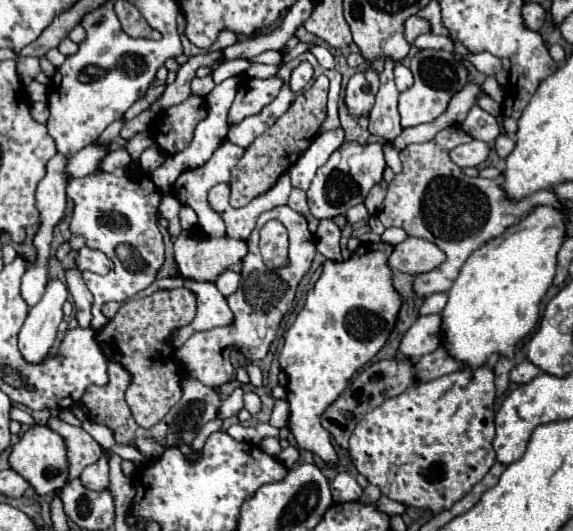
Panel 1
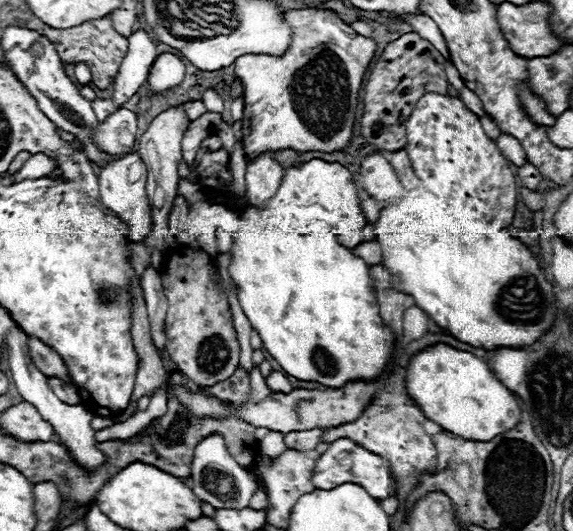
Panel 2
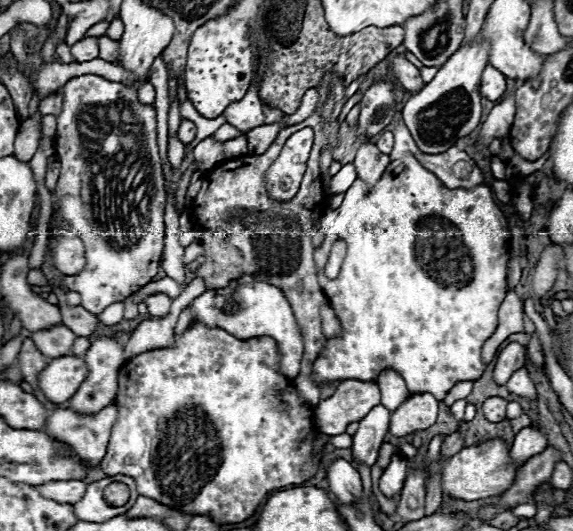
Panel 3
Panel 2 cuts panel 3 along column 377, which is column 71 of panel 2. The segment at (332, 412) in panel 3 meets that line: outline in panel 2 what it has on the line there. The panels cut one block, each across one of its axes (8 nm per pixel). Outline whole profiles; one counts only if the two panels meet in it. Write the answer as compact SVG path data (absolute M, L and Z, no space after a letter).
M48 378L48 384L50 384L50 388L54 390L54 394L56 394L62 402L66 402L66 404L70 404L70 406L80 404L80 394L78 394L78 388L76 388L76 386L66 384L66 382L60 380L60 378Z

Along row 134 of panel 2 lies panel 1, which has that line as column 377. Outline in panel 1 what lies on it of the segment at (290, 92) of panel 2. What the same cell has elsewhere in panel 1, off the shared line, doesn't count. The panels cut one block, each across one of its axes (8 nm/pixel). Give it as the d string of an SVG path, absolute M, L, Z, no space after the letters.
M384 242L360 244L344 262L326 260L322 276L308 292L302 312L284 338L280 366L288 376L288 428L300 450L320 456L326 464L336 464L338 452L330 432L322 428L320 416L344 392L352 374L368 364L386 344L402 306L392 286L392 270L388 268L390 252L392 246Z

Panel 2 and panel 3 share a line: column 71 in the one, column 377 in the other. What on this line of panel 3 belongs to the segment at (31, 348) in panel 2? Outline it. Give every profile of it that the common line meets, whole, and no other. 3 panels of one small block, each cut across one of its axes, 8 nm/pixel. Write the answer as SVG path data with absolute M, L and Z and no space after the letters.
M382 370L380 376L376 378L376 384L380 386L380 392L382 392L382 404L388 410L396 410L400 402L410 394L406 388L406 382L394 370Z

